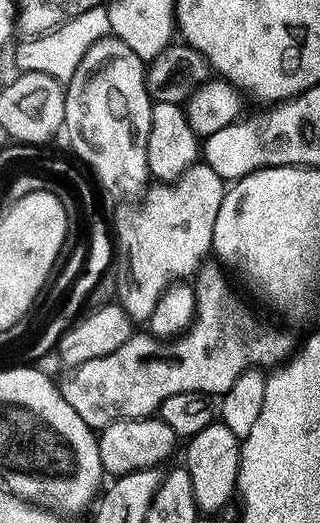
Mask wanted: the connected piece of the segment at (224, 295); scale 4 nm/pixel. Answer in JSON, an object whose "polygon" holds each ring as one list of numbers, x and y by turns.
{"polygon":[[218,263,203,264,193,278,196,311,194,321,189,329,179,337,159,339,151,337,149,332,135,332,116,351,104,355,100,359,88,359,88,363,77,366,66,382,61,382,60,388,64,399,72,406,72,411,84,419,90,428,101,431,114,421,128,417,148,417,157,414,159,407,168,399,168,395,180,395,180,391,200,391,211,395,221,395,236,383,236,379,246,369,259,367,278,367,295,352,296,344,282,329,274,325,265,325,254,313,230,290,226,282,227,274]]}

